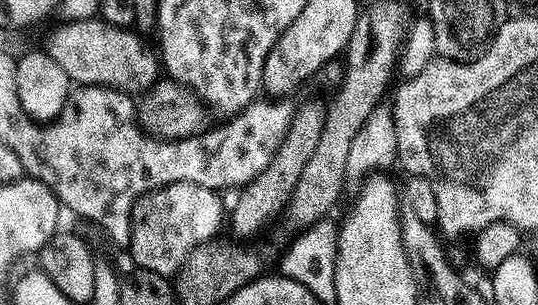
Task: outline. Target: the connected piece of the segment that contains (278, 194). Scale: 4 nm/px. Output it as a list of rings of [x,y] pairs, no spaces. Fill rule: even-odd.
[[[306,102],[299,105],[294,112],[294,119],[290,125],[288,136],[284,138],[284,144],[276,152],[272,164],[256,176],[247,186],[241,187],[238,199],[234,202],[234,211],[229,211],[228,226],[235,230],[237,237],[242,240],[250,240],[253,234],[258,234],[274,217],[281,215],[290,202],[292,192],[300,180],[300,172],[304,172],[304,164],[316,152],[316,144],[320,144],[320,132],[324,132],[326,123],[326,106],[318,102]]]

